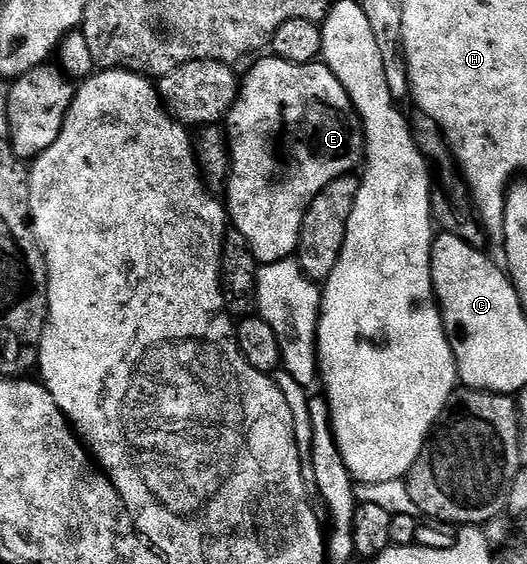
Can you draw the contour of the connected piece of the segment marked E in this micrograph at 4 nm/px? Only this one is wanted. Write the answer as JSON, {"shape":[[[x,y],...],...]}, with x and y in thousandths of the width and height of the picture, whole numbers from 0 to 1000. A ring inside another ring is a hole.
{"shape":[[[507,98],[499,108],[490,108],[476,119],[474,131],[457,145],[452,184],[446,186],[433,209],[433,255],[436,261],[436,314],[429,321],[425,337],[425,362],[433,372],[433,385],[442,404],[459,413],[463,424],[471,424],[482,457],[491,466],[507,470],[541,463],[564,450],[565,426],[573,420],[573,404],[584,367],[600,353],[600,346],[607,346],[607,339],[615,332],[622,332],[622,324],[670,309],[689,291],[694,275],[694,234],[687,230],[687,213],[679,199],[672,195],[668,176],[657,167],[657,158],[645,147],[645,140],[638,140],[634,128],[617,112],[564,115],[546,112],[529,101]]]}

